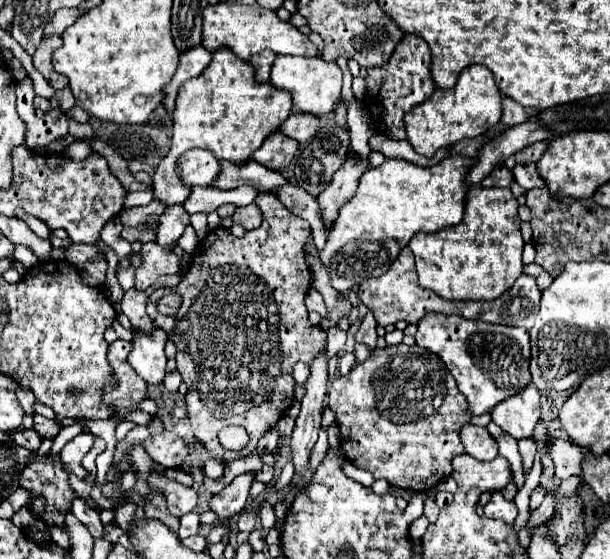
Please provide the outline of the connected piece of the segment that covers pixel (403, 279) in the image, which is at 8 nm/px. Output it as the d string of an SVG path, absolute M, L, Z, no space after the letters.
M404 247L398 255L398 259L394 261L394 265L380 277L376 279L366 279L360 285L360 301L374 311L376 321L386 327L392 325L400 319L408 321L408 323L416 323L418 321L418 273L416 273L416 265L414 265L414 257L412 251L408 247Z

